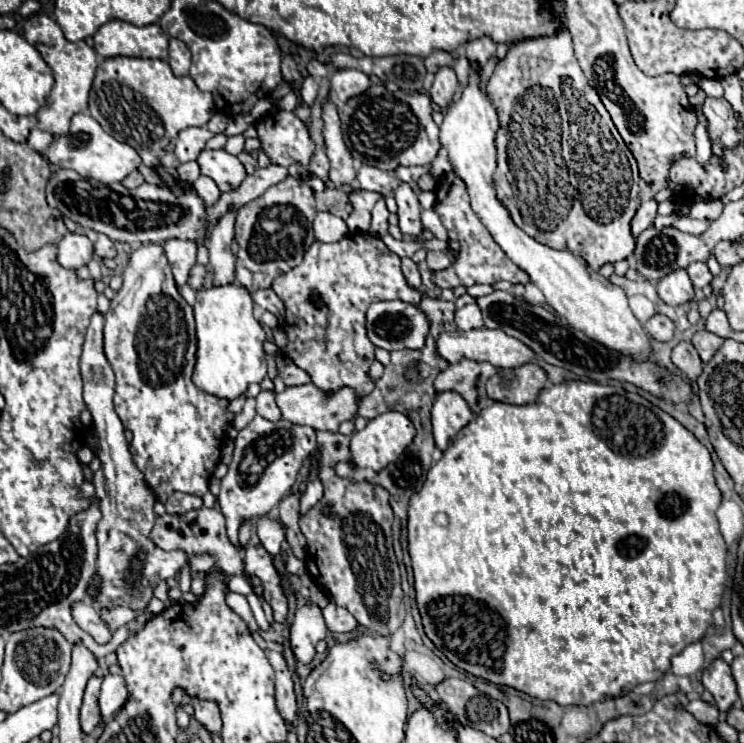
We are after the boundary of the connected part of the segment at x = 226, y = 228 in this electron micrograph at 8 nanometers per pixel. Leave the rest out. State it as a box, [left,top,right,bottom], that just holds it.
[208,210,236,284]

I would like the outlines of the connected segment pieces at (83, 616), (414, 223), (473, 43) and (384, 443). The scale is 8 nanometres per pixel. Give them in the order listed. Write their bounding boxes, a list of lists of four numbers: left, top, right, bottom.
[[74,602,114,644],[394,182,422,236],[466,36,496,66],[350,412,414,472]]

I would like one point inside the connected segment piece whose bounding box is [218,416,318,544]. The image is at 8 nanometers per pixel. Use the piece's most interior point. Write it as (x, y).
(268, 456)

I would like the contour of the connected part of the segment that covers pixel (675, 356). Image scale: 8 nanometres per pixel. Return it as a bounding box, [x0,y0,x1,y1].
[672,342,702,382]

